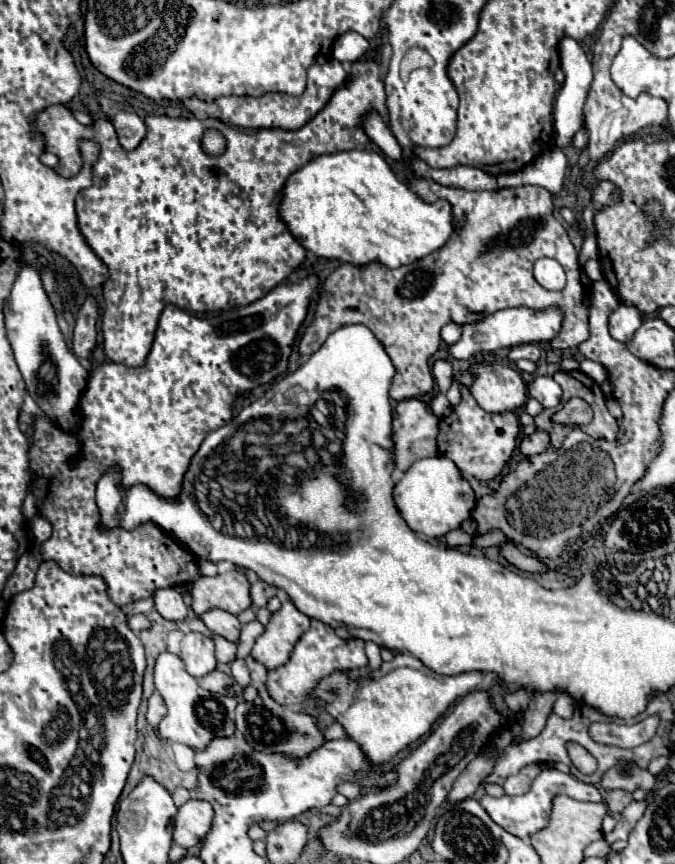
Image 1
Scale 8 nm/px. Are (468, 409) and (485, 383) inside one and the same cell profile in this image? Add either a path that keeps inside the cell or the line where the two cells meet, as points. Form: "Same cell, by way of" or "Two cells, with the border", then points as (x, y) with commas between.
Two cells, with the border (470, 388), (471, 395), (479, 404), (479, 407), (487, 411), (487, 413), (503, 414), (509, 411), (517, 413)

